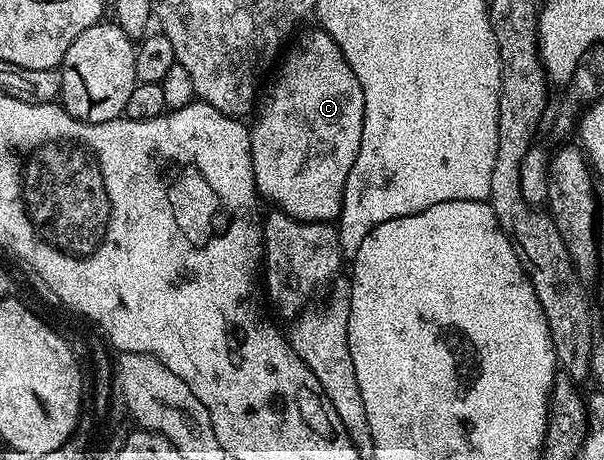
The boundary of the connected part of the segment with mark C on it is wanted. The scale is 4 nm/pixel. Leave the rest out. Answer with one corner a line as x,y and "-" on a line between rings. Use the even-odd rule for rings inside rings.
314,28
306,34
298,33
295,41
288,47
287,53
284,55
285,67
277,74
277,79
273,82
273,87
269,90
269,95
260,103
259,109
256,111
255,119
257,123
252,123
251,133
249,135
249,143
251,144
251,160
253,161
253,175
255,176
255,184
257,185
258,195
262,199
265,198
269,202
274,202
276,209
282,214
289,214
297,219
298,222
328,222
340,219
341,205
345,203
345,185
347,184
347,176
351,172
351,168
355,164
355,156
359,156
359,144
363,140
363,116
365,115
365,105
363,104
363,88
359,88
359,80
355,76
355,72
351,72
351,64
347,64
347,60
343,56
343,52
339,48
339,44
335,44
335,40
325,30

